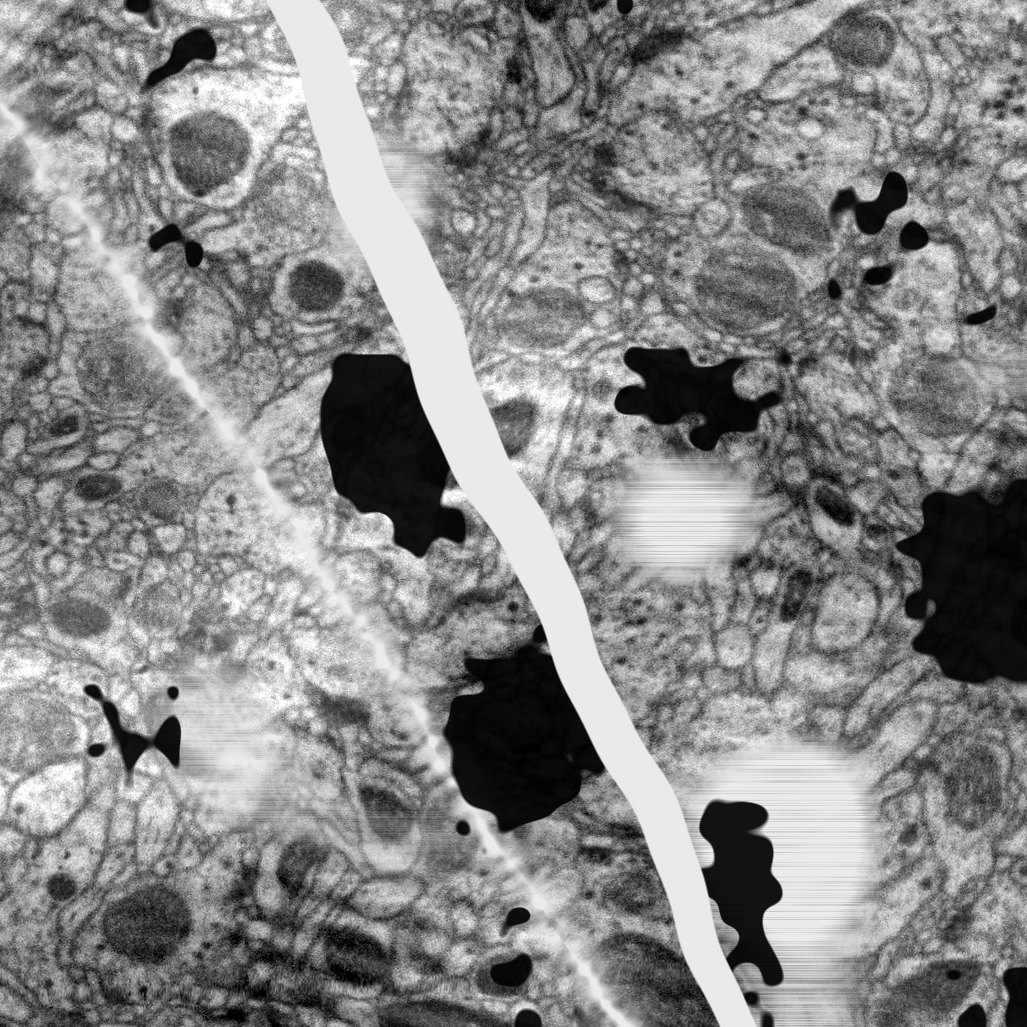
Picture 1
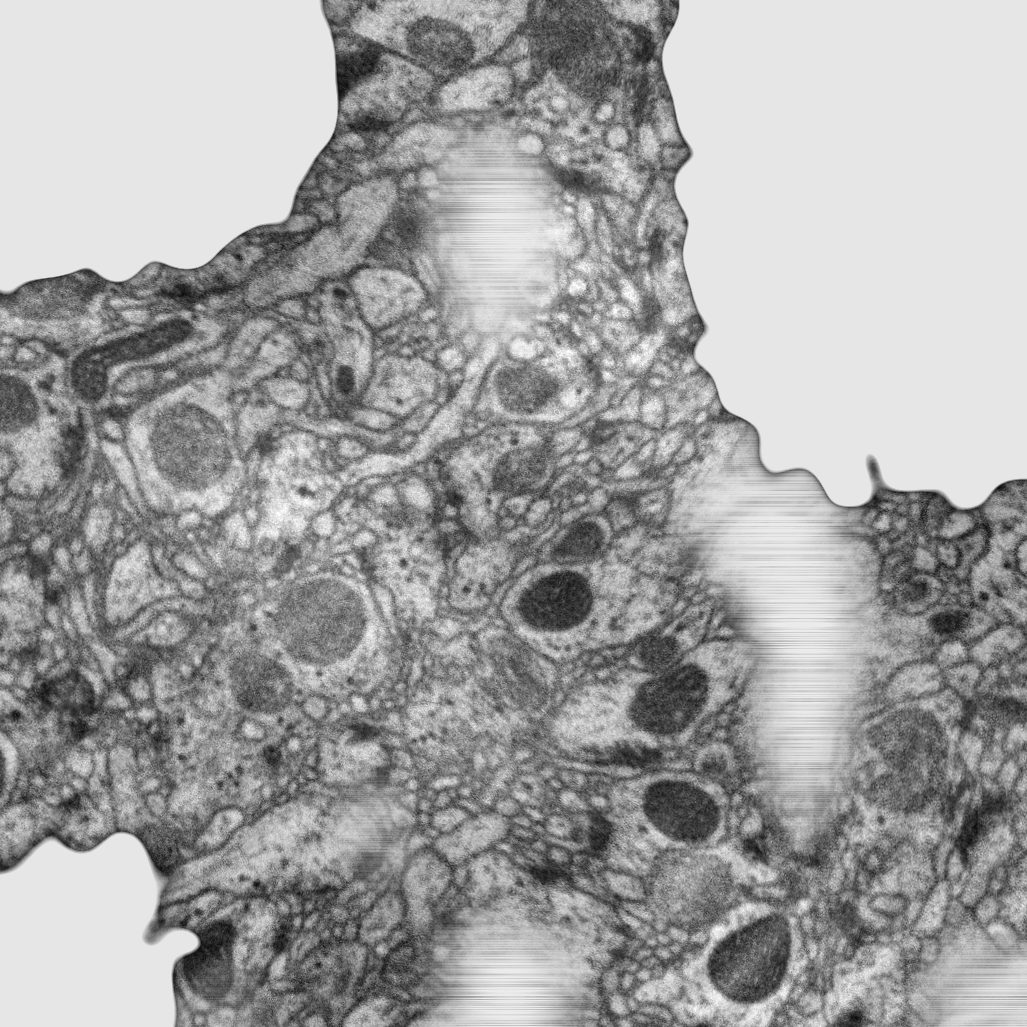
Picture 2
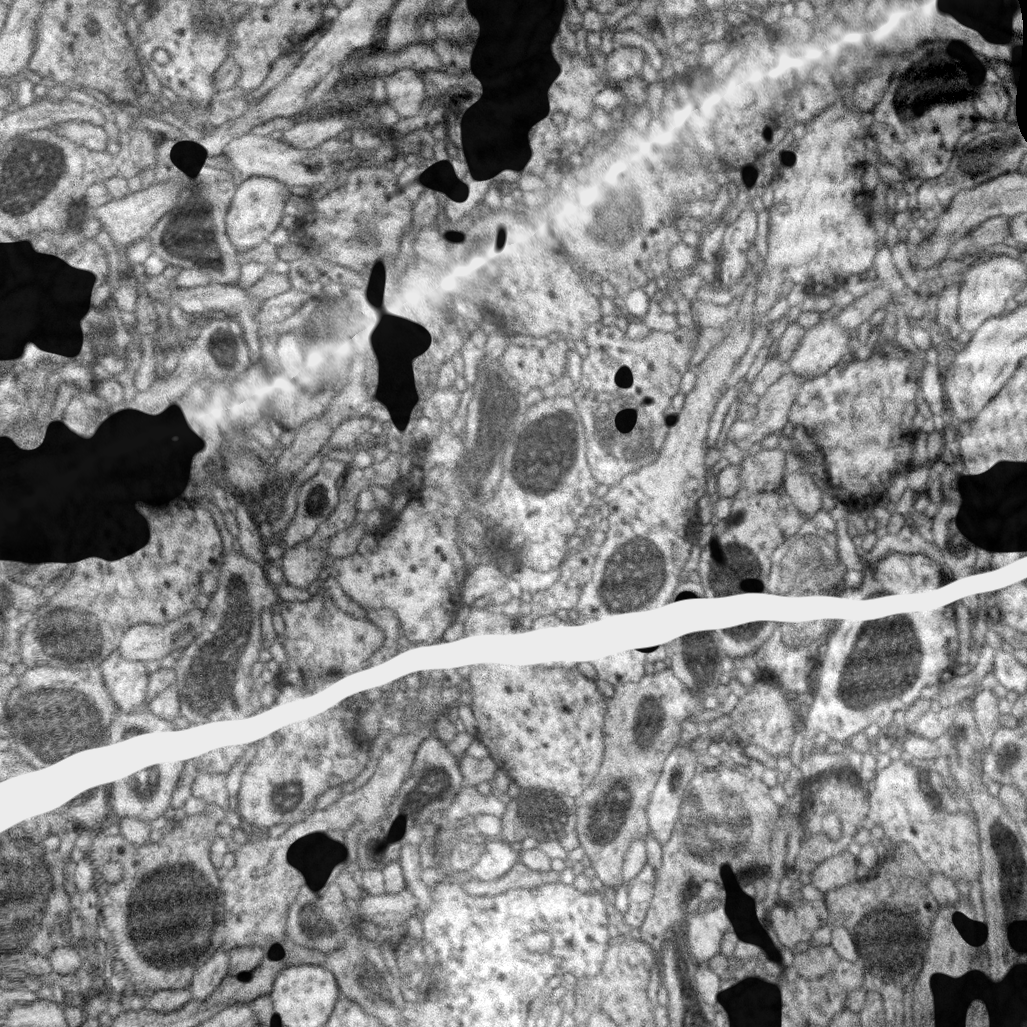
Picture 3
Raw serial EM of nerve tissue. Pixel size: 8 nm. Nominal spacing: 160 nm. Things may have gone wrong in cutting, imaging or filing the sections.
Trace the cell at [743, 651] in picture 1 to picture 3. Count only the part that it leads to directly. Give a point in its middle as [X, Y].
[236, 303]

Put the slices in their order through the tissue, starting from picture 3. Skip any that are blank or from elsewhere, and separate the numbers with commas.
3, 2, 1

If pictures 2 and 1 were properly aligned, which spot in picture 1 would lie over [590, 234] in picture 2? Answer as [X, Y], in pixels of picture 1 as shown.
[588, 813]

